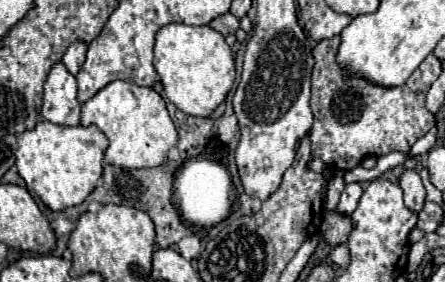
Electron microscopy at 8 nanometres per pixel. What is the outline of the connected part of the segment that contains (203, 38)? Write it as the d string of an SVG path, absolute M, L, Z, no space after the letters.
M184 23L164 25L156 33L154 67L164 85L166 97L186 115L208 117L228 95L234 83L234 59L224 37L208 25L192 27Z

